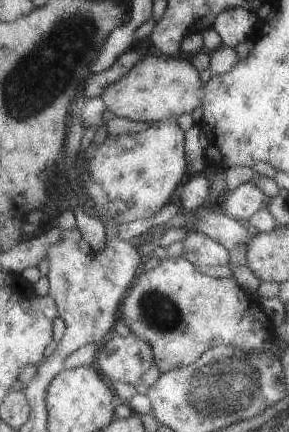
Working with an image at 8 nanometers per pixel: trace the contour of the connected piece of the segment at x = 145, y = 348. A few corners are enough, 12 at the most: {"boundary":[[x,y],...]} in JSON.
{"boundary":[[113,333],[95,366],[110,382],[138,388],[154,365],[151,345]]}

